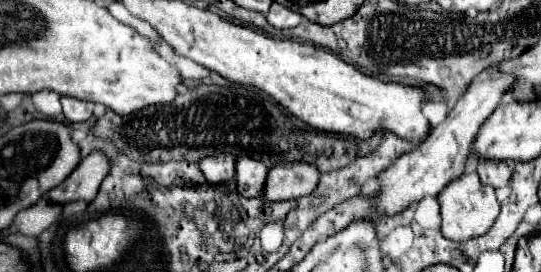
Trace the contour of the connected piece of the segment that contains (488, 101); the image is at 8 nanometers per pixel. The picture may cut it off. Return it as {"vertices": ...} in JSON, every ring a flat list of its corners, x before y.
{"vertices":[[491,68,481,72,475,82,471,82,467,92,459,98,449,116,431,130,427,140,417,150,397,158,395,164,379,176,379,194,375,198,379,216,383,212,387,216,393,216,405,210,411,202,423,200,425,196,437,196,449,182,457,180,463,174,465,162,471,154,473,138,479,132,481,124,487,120,487,116,491,116,501,96,507,92,507,84,511,84,511,76,499,76,499,72]]}

